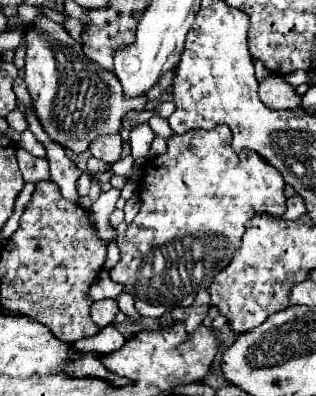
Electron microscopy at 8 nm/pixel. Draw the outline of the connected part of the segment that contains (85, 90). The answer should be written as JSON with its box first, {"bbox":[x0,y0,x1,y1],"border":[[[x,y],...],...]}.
{"bbox":[24,17,146,153],"border":[[[40,17],[32,27],[28,27],[24,43],[28,45],[24,81],[28,85],[34,111],[46,135],[64,149],[84,153],[94,137],[104,133],[120,133],[122,119],[130,111],[140,113],[146,109],[146,95],[128,99],[122,93],[118,77],[114,77],[112,71],[94,65],[82,53],[82,45],[76,43],[62,25],[50,21],[48,17]]]}

